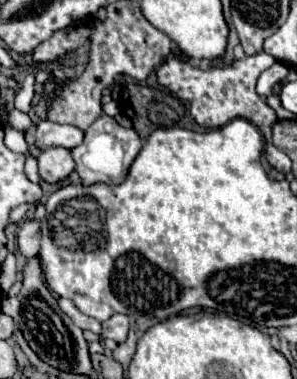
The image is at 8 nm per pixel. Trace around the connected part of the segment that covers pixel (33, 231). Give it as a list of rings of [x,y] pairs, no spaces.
[[[25,220],[17,232],[17,246],[19,252],[29,260],[33,256],[37,256],[39,252],[39,222],[35,220]]]

